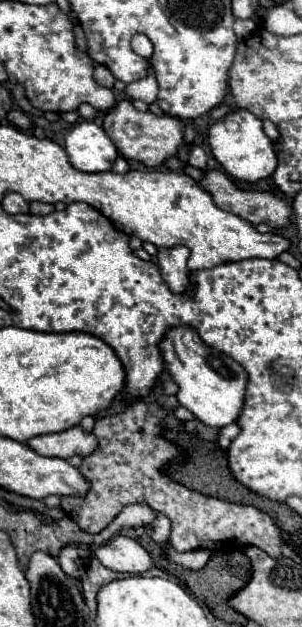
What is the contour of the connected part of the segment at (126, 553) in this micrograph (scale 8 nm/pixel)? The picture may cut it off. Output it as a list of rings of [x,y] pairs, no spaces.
[[[120,534],[114,536],[110,542],[98,546],[94,554],[106,568],[114,572],[142,574],[152,568],[152,558],[148,550],[138,540]]]

